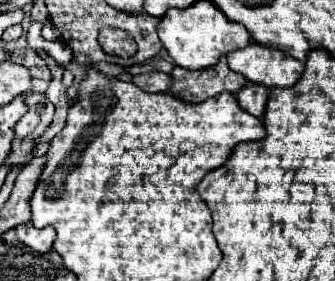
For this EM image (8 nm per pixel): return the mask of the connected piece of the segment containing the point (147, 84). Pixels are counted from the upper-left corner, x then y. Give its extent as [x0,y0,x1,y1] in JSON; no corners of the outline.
[132,72,172,92]

